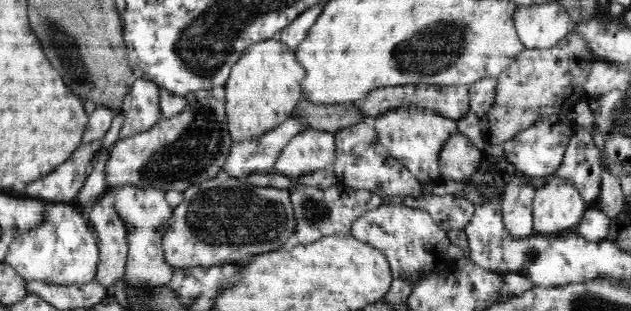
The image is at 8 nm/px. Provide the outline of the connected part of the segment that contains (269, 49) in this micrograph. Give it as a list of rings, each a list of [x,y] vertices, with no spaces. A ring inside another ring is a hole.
[[[273,37],[249,45],[241,59],[233,64],[225,85],[224,104],[229,135],[234,143],[257,139],[294,113],[297,103],[303,99],[301,81],[306,74],[294,51]]]

